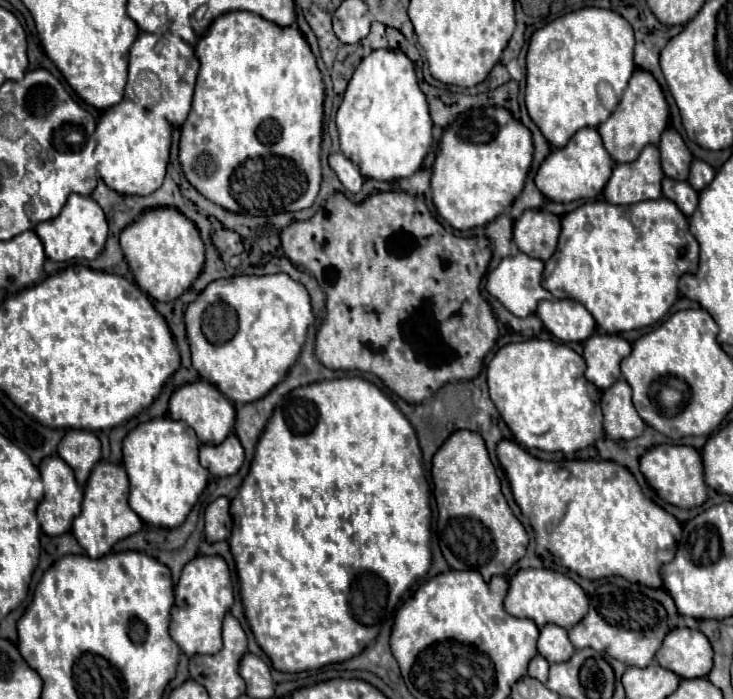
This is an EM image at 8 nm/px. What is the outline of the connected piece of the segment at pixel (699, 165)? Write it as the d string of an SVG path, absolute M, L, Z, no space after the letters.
M695 159L691 165L691 175L689 175L689 183L693 185L693 189L701 191L703 187L707 187L715 177L715 171L711 165L707 165L705 161Z

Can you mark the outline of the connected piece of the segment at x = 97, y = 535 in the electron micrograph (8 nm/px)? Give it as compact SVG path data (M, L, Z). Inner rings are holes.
M97 463L87 485L85 485L85 499L83 499L83 509L81 515L75 517L73 521L73 535L79 541L79 545L87 551L91 559L99 559L111 551L111 547L137 533L143 525L143 521L129 509L129 479L123 469L123 465L115 463Z

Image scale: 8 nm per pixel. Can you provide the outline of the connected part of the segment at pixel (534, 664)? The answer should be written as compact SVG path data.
M541 655L533 657L533 661L529 663L529 677L535 677L541 683L547 683L547 675L549 675L549 663Z

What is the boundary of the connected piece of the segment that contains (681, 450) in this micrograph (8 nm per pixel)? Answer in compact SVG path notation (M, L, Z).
M685 445L653 447L641 457L641 473L645 475L647 483L657 491L657 495L671 505L691 509L691 507L701 507L707 501L707 485L703 479L701 453L693 447Z

